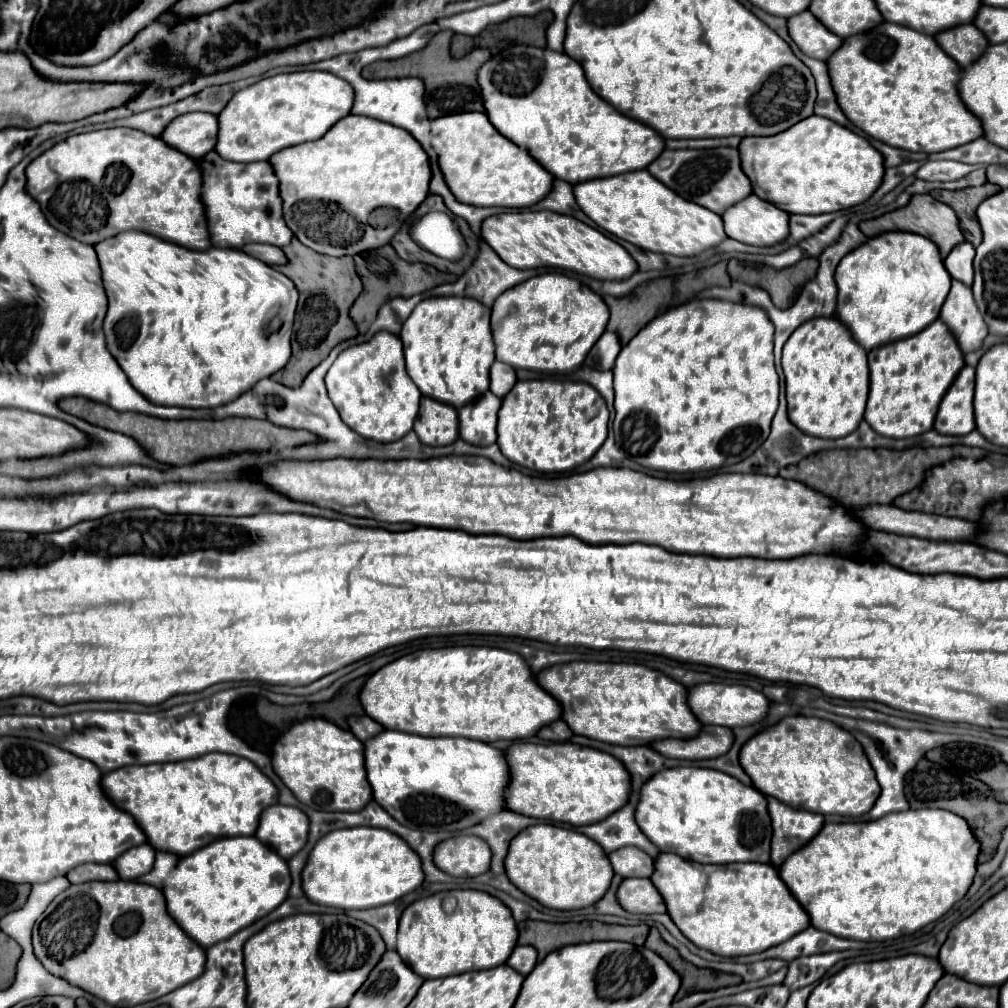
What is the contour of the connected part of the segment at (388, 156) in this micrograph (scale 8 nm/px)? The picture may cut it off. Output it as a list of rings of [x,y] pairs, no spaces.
[[[356,114],[340,120],[328,136],[322,136],[316,142],[304,142],[296,148],[276,152],[270,164],[280,178],[280,196],[284,200],[288,228],[304,246],[328,256],[354,256],[388,244],[408,216],[424,202],[432,180],[428,154],[410,132]]]

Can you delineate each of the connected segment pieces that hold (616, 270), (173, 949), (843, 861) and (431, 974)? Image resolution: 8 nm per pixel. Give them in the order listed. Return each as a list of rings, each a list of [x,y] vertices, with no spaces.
[[[548,210],[514,212],[514,214],[506,212],[506,214],[490,216],[482,224],[482,236],[506,264],[512,264],[514,268],[520,270],[554,266],[554,268],[586,274],[600,282],[628,280],[638,270],[636,260],[616,240],[604,236],[596,228],[572,216],[564,216]]]
[[[126,880],[84,882],[64,890],[36,920],[32,944],[48,972],[84,988],[110,1006],[136,1006],[156,1000],[202,976],[206,964],[206,950],[168,916],[164,892],[148,884]]]
[[[922,808],[888,814],[874,822],[826,824],[824,832],[808,848],[790,856],[788,864],[778,872],[794,898],[810,914],[814,928],[850,940],[884,942],[924,928],[962,900],[974,882],[978,854],[980,842],[962,816],[948,810]]]
[[[450,890],[420,898],[402,912],[396,950],[416,974],[428,980],[500,966],[516,944],[516,920],[504,902],[480,890]]]

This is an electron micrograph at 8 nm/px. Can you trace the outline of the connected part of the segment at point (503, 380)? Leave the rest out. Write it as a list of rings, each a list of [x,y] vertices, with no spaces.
[[[494,362],[490,368],[490,392],[496,394],[498,398],[504,398],[514,384],[516,384],[516,372],[506,364]]]

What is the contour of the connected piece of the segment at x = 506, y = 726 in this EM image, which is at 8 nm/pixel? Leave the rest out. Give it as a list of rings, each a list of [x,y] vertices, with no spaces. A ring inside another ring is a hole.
[[[450,646],[450,648],[428,648],[428,650],[416,650],[412,654],[406,654],[390,664],[386,664],[384,668],[380,668],[378,672],[374,672],[368,682],[364,684],[362,692],[360,692],[360,702],[366,710],[368,716],[376,718],[384,728],[388,730],[400,730],[400,732],[414,732],[414,734],[422,734],[422,736],[464,736],[464,738],[476,738],[482,742],[496,742],[496,740],[522,740],[522,738],[530,738],[534,736],[538,730],[542,730],[544,726],[550,726],[552,722],[562,718],[562,704],[550,696],[548,692],[544,692],[544,688],[538,684],[536,676],[532,674],[530,666],[526,664],[526,660],[510,650],[504,648],[492,648],[492,646]]]

